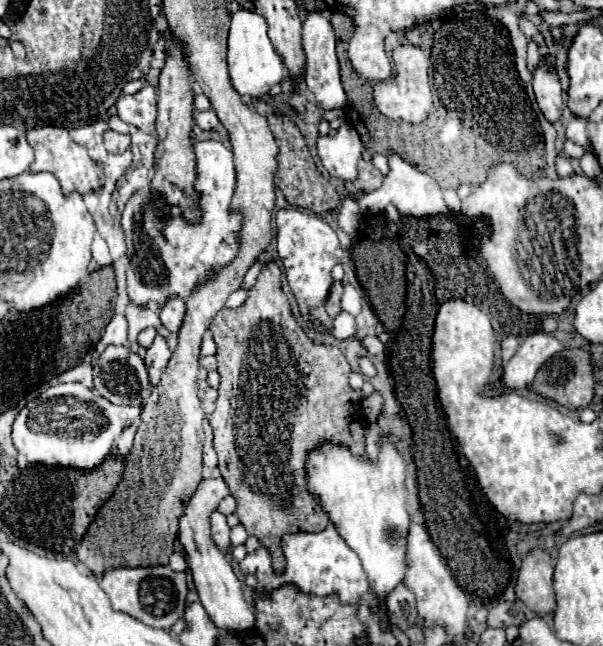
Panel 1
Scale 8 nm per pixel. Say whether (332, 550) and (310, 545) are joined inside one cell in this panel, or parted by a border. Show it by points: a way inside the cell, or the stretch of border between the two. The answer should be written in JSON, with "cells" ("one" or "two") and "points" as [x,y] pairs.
{"cells":"one","points":[[321,547]]}

